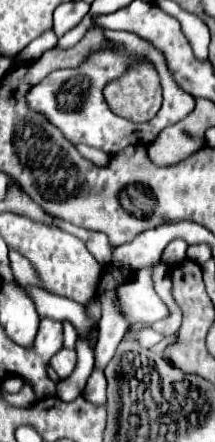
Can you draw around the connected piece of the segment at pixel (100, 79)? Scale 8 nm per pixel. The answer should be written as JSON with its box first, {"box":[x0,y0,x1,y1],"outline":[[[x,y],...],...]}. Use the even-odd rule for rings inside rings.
{"box":[26,29,194,155],"outline":[[[104,29],[104,37],[120,43],[120,49],[118,51],[100,51],[94,55],[94,59],[90,63],[80,65],[76,69],[52,71],[48,77],[44,77],[44,81],[40,81],[40,85],[36,85],[28,93],[26,101],[32,111],[40,113],[46,121],[50,121],[56,129],[60,129],[60,133],[70,143],[84,143],[84,145],[102,149],[108,155],[114,155],[130,143],[152,143],[158,137],[158,133],[164,127],[168,127],[168,123],[172,125],[172,123],[184,119],[194,109],[194,97],[184,93],[176,85],[176,81],[172,81],[172,73],[164,61],[164,55],[160,55],[152,43],[148,43],[142,37],[136,37],[134,33],[128,33],[128,31]],[[126,55],[146,55],[152,63],[156,63],[156,69],[158,69],[158,75],[162,81],[162,91],[164,91],[162,107],[146,123],[132,123],[132,121],[126,121],[126,119],[114,115],[108,109],[108,103],[104,101],[104,95],[102,95],[104,83],[110,79],[116,79],[124,73],[126,63],[128,63]]]}

